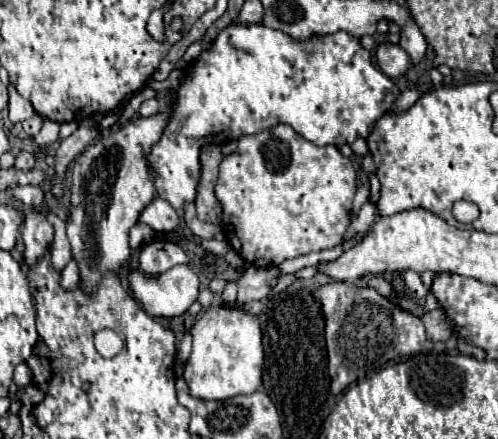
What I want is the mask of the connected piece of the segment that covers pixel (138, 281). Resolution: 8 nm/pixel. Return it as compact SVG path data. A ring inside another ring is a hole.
M176 265L156 279L132 271L128 273L128 281L144 311L154 317L178 317L186 313L196 301L200 287L198 275L188 265Z

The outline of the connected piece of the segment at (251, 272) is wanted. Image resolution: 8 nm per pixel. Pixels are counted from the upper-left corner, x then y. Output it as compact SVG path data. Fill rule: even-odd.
M248 267L242 279L238 281L238 303L240 307L248 301L264 299L270 289L278 283L280 279L280 269L278 267Z

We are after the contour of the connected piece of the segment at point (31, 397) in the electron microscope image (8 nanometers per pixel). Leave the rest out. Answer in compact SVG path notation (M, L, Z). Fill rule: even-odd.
M26 387L16 397L22 399L24 405L36 405L36 403L40 403L46 397L46 393L42 389L38 389L38 387Z

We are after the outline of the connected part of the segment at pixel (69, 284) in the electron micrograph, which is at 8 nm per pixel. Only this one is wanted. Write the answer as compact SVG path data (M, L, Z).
M71 259L61 272L60 284L65 291L73 290L80 280L77 263Z

